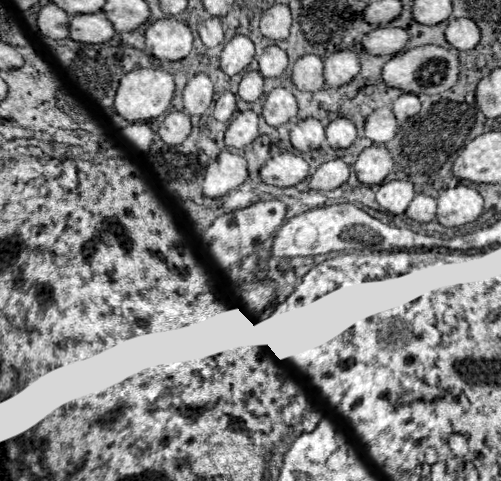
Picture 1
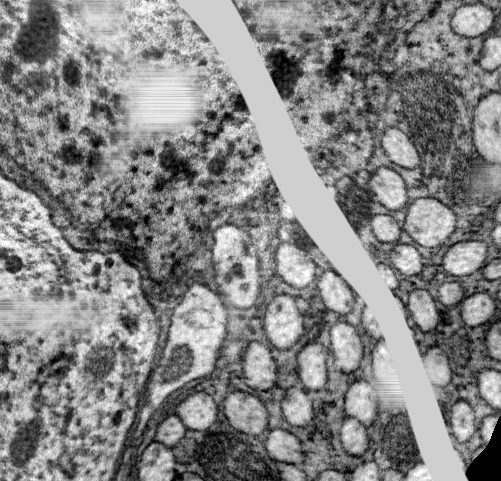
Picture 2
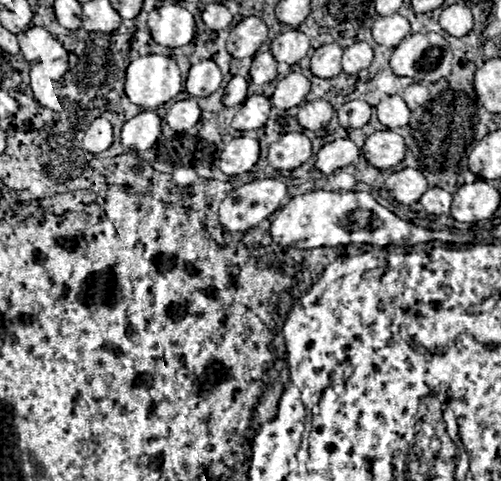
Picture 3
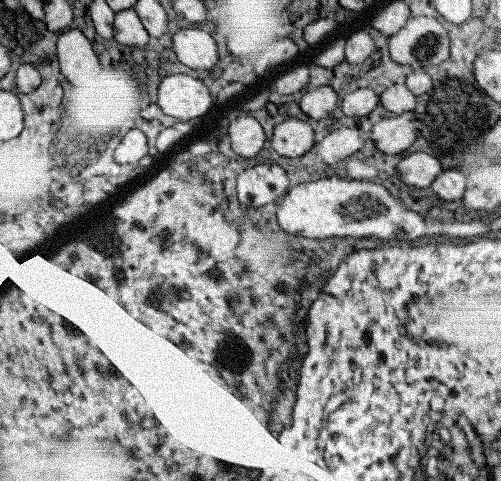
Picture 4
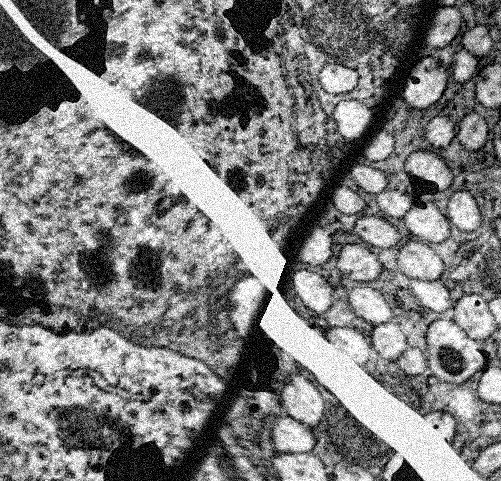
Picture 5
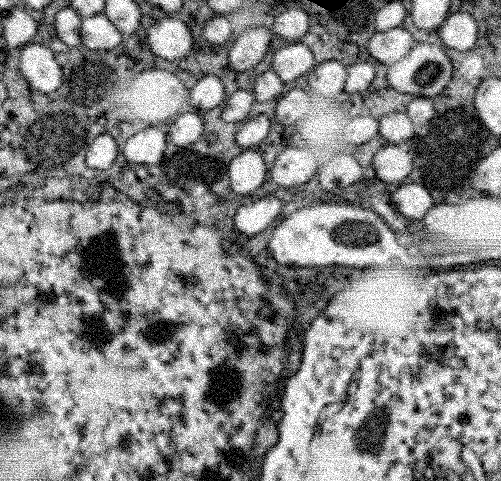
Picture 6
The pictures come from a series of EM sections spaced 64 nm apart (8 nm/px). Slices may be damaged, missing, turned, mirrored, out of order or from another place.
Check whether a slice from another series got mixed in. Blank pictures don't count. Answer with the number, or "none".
none

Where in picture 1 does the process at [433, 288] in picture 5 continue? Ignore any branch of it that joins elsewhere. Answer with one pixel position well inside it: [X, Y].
[342, 68]

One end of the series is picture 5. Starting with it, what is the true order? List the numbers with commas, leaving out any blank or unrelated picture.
5, 6, 4, 3, 2, 1

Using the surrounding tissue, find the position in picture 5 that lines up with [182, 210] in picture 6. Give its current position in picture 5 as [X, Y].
[299, 171]

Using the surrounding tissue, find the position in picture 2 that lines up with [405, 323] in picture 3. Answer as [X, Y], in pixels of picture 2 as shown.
[78, 371]

